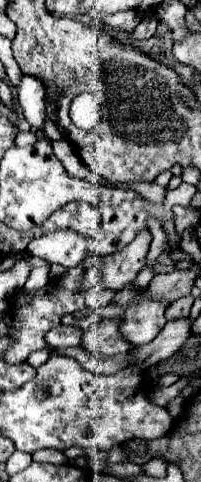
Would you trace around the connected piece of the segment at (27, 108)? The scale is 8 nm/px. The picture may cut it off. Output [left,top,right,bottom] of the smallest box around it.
[16,76,44,128]

